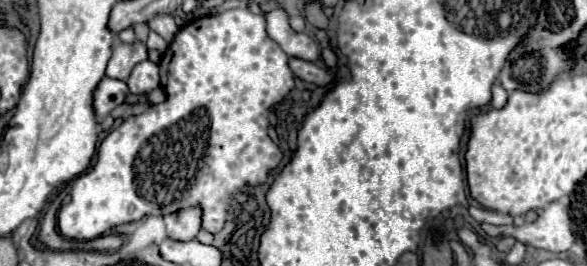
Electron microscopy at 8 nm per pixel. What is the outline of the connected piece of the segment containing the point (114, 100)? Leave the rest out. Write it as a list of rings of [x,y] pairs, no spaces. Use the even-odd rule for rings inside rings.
[[[111,77],[101,79],[101,83],[97,85],[97,91],[93,95],[93,107],[97,111],[97,117],[109,115],[117,105],[121,105],[125,101],[127,93],[129,93],[129,87],[125,81],[111,79]]]

